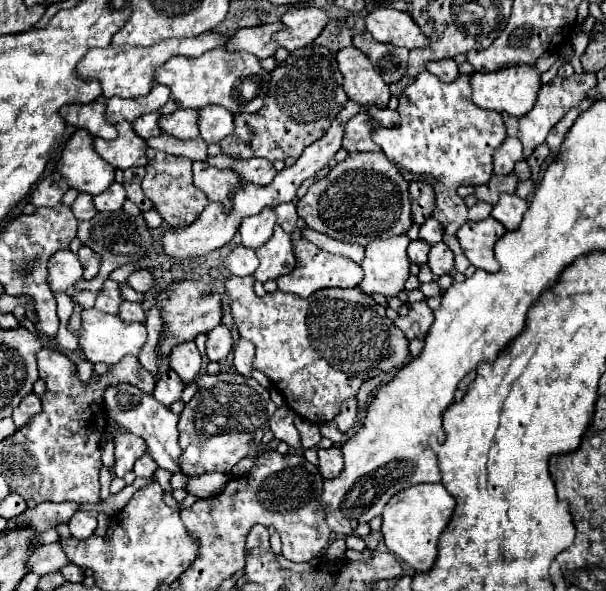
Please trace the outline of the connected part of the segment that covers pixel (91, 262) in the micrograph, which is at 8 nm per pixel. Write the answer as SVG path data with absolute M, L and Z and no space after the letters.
M80 247L80 251L78 251L78 259L80 259L82 267L84 267L84 275L82 275L82 279L84 279L84 281L94 279L96 273L98 273L98 269L100 269L100 257L98 257L90 247Z

